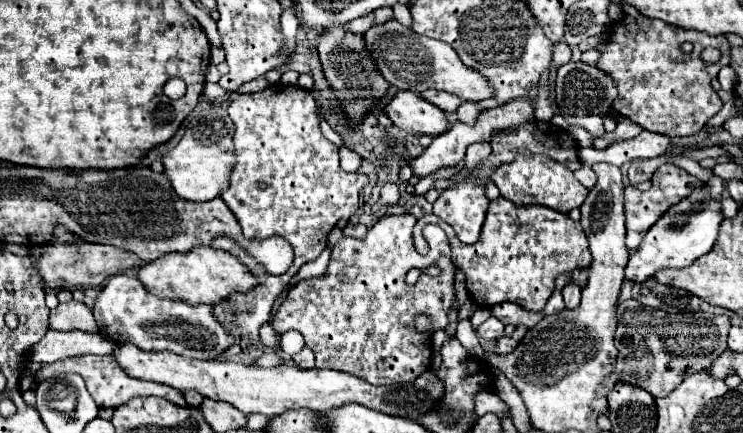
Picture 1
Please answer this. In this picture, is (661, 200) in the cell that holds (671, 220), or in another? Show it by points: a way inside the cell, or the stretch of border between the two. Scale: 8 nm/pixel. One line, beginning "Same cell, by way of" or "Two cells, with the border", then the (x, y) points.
Two cells, with the border (647, 233), (648, 229), (658, 221), (659, 216), (662, 216), (663, 212), (669, 210), (672, 205), (679, 203), (679, 200), (687, 197), (688, 192)

